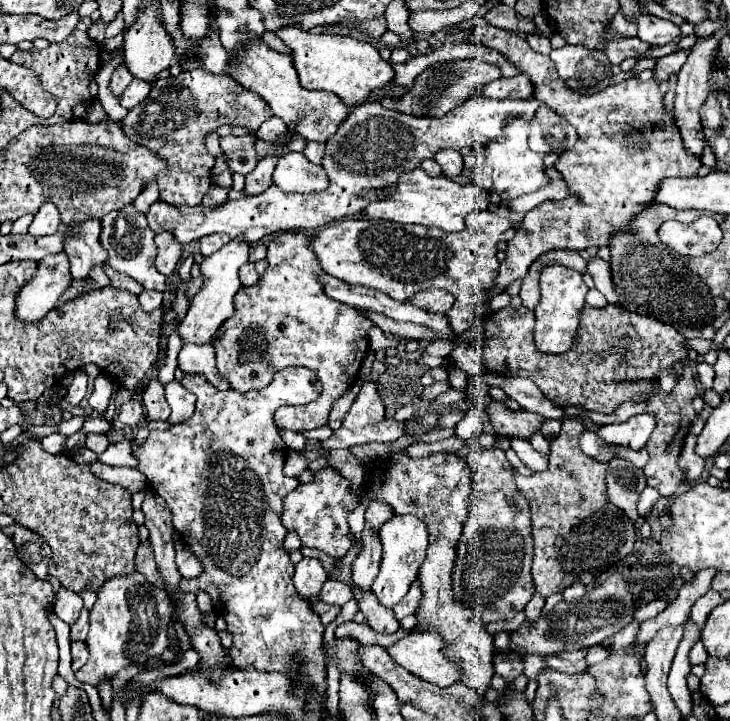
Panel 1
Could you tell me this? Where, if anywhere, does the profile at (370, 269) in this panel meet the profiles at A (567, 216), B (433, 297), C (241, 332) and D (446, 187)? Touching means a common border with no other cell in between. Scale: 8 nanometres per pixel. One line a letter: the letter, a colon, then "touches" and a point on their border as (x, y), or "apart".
A: touches (497, 273)
B: touches (436, 288)
C: touches (316, 255)
D: touches (430, 226)

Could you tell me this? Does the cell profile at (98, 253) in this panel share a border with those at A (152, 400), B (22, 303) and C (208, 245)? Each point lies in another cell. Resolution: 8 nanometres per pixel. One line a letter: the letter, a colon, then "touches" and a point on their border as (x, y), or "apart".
A: apart
B: touches (68, 264)
C: apart

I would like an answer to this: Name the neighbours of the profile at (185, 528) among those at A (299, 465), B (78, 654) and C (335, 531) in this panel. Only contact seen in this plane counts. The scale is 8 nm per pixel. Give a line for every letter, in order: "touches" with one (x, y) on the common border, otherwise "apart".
A: touches (283, 467)
B: apart
C: touches (282, 507)

